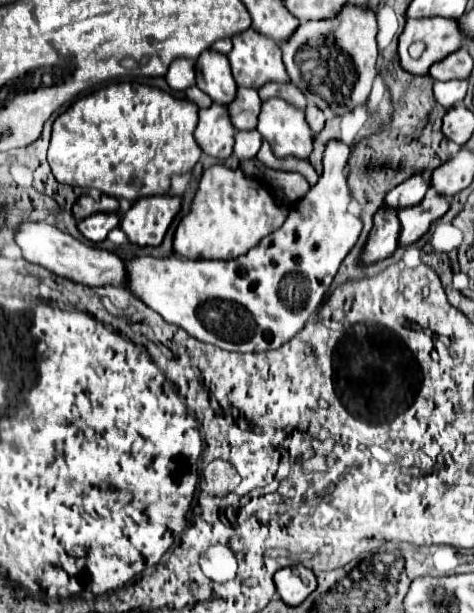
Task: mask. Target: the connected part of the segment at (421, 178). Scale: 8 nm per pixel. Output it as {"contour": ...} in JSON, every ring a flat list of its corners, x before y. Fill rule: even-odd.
{"contour":[[430,171,414,173,410,179,400,183,388,193,388,199,384,203,396,203,396,207,410,207,412,203,420,203,424,199,426,191,430,189]]}

